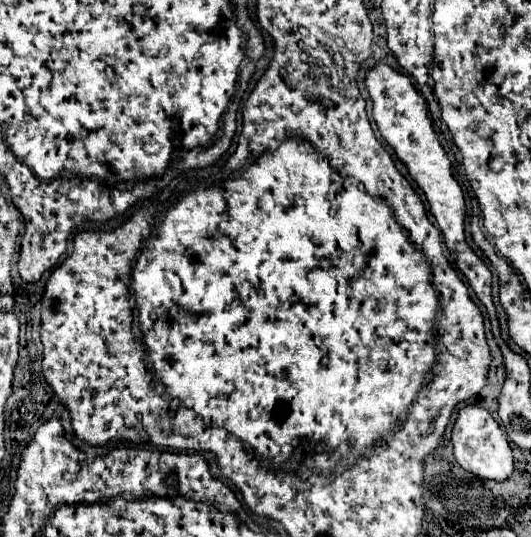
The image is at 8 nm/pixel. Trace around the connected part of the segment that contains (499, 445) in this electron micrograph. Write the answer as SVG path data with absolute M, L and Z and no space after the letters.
M465 407L461 409L455 427L453 427L453 453L455 461L469 473L481 479L491 479L491 481L507 481L513 473L513 455L507 437L503 435L499 423L491 417L487 409L481 407Z

